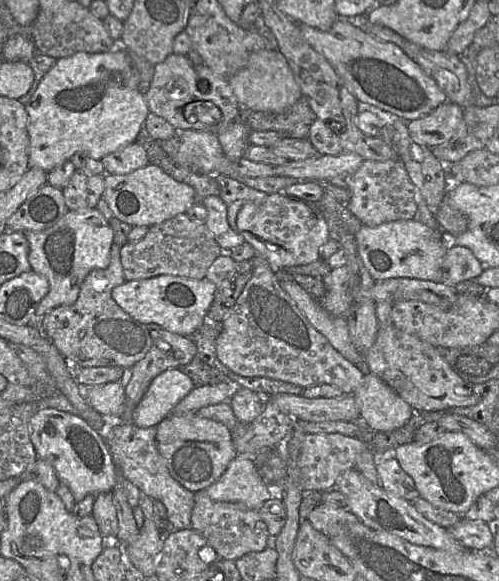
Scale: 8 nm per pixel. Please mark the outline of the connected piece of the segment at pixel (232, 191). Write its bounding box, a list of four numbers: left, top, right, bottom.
[216,175,268,233]

